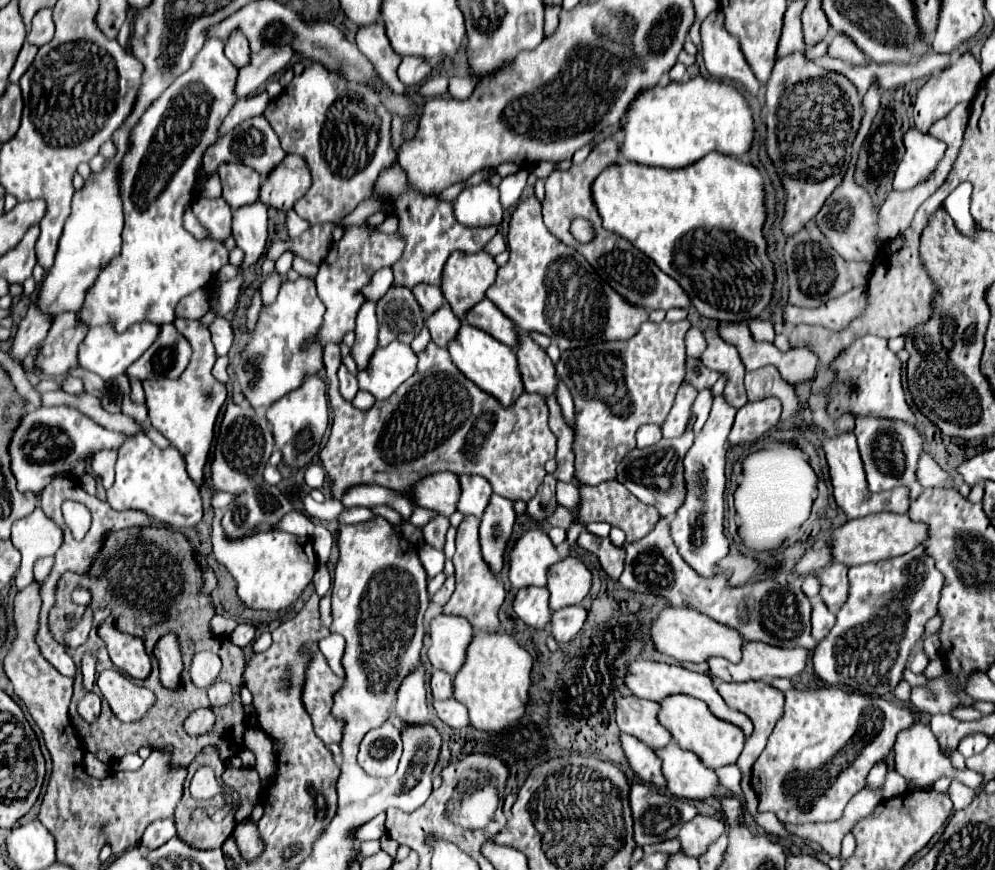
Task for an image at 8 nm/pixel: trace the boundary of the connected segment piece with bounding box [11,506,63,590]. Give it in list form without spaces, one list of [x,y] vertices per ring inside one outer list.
[[[39,506],[29,516],[13,524],[11,542],[23,554],[21,568],[15,576],[15,584],[19,590],[35,580],[33,578],[35,562],[39,558],[53,556],[57,548],[61,548],[61,540],[63,540],[63,530],[55,520],[45,516],[45,512],[41,512]]]

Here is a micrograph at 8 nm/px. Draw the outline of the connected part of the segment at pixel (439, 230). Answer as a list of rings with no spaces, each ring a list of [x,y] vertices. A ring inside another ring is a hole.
[[[393,160],[389,168],[377,178],[377,184],[373,186],[375,194],[385,194],[389,198],[389,208],[385,210],[385,218],[395,216],[399,220],[397,232],[405,240],[405,252],[401,260],[397,260],[393,270],[393,286],[407,286],[413,288],[417,284],[441,284],[443,276],[443,266],[445,260],[449,258],[451,252],[461,250],[461,252],[481,252],[483,246],[497,234],[495,226],[485,226],[485,228],[469,228],[463,226],[455,220],[451,202],[441,202],[437,196],[421,196],[421,192],[413,192],[409,188],[405,170]]]

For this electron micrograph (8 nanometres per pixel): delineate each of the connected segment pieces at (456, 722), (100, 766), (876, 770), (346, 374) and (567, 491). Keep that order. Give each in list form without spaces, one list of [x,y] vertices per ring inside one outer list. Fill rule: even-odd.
[[[443,700],[443,702],[433,702],[435,706],[435,712],[437,716],[449,724],[451,728],[455,730],[461,730],[461,728],[467,728],[469,726],[469,714],[467,714],[467,708],[463,704],[459,704],[457,700]]]
[[[87,752],[85,754],[85,770],[87,770],[87,774],[91,774],[95,778],[101,778],[101,776],[109,776],[111,764],[103,764],[101,760],[97,760],[97,756]]]
[[[881,760],[881,764],[875,764],[867,776],[867,786],[871,788],[877,788],[885,782],[885,774],[887,774],[887,762]]]
[[[341,364],[341,368],[339,368],[339,382],[341,382],[341,394],[343,394],[343,398],[351,400],[357,394],[359,388],[357,388],[357,376],[351,374],[345,364]]]
[[[557,482],[557,502],[569,510],[575,510],[575,506],[579,504],[579,490],[575,484],[565,484],[565,482]]]

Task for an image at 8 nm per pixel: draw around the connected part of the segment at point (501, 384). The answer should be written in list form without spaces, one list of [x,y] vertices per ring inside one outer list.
[[[463,324],[459,328],[457,338],[453,340],[453,344],[449,344],[449,354],[451,354],[451,360],[457,364],[457,368],[471,382],[475,382],[483,392],[497,398],[501,402],[501,406],[511,406],[525,390],[515,352],[509,346],[497,342],[493,336],[489,336],[487,332],[475,328],[475,326]]]

